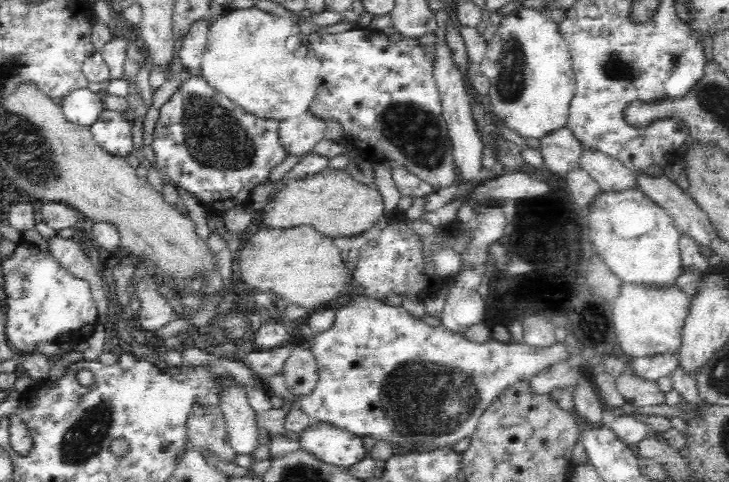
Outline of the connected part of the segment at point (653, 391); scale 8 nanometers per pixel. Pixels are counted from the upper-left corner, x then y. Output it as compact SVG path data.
M626 370L617 378L618 390L626 403L636 407L660 406L666 404L666 394L657 385L657 381L644 381L630 375Z

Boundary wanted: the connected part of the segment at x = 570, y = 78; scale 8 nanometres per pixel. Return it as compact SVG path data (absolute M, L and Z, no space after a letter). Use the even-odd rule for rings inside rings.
M522 7L512 11L503 17L500 26L495 30L488 43L486 57L479 66L482 74L490 79L487 95L490 97L491 110L508 130L516 132L520 138L541 140L555 130L567 126L569 106L574 98L577 82L569 46L559 32L558 23L536 9Z

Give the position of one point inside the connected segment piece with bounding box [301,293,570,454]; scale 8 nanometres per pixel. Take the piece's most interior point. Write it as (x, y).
(383, 372)

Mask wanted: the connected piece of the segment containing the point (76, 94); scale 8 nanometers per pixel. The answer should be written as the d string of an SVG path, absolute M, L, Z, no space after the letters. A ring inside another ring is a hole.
M88 87L77 88L63 97L65 117L74 124L90 128L105 109L104 99Z

